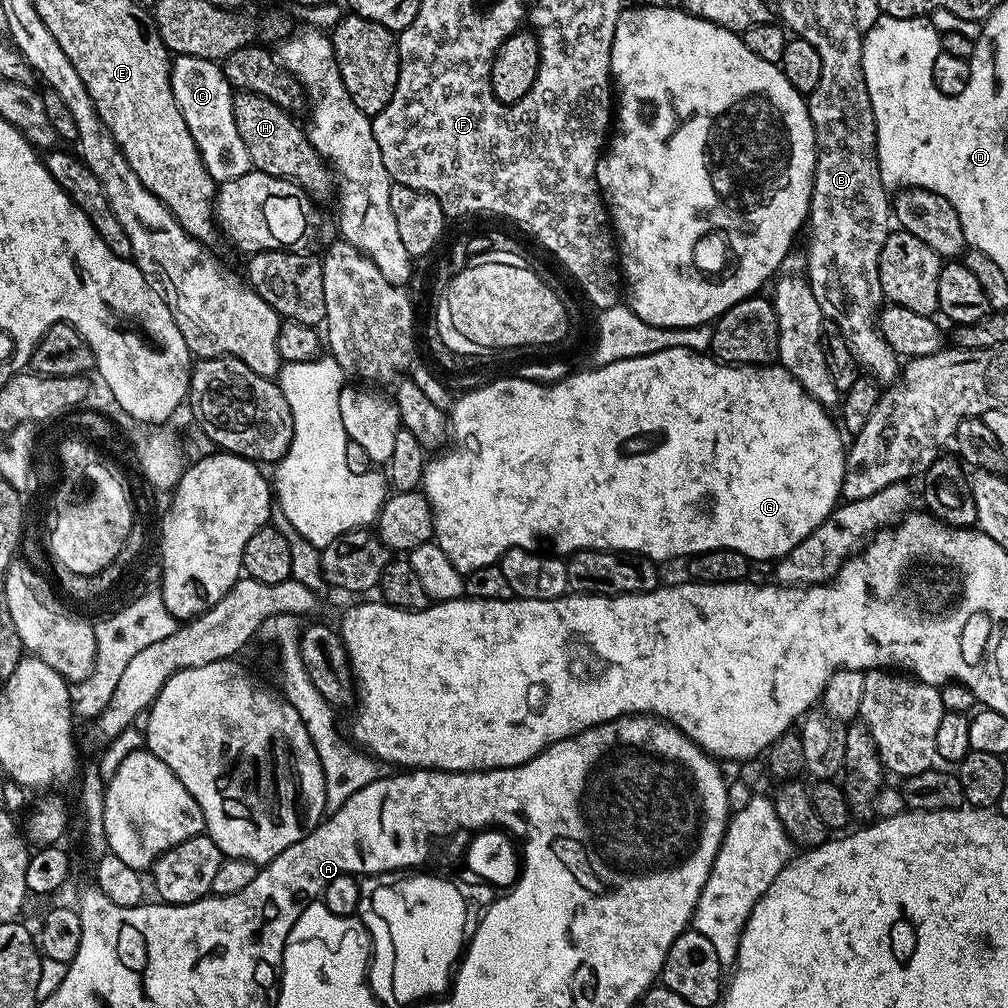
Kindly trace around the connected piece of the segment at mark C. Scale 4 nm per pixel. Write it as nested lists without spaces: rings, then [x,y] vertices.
[[[176,56],[172,61],[172,93],[174,102],[178,102],[178,110],[182,110],[182,118],[186,118],[186,126],[194,138],[194,142],[200,151],[202,162],[213,180],[223,182],[233,180],[242,174],[253,171],[250,154],[246,145],[238,134],[234,124],[234,113],[231,110],[233,87],[224,76],[223,67],[215,60],[206,58],[194,58],[193,56]]]

